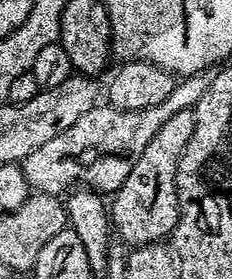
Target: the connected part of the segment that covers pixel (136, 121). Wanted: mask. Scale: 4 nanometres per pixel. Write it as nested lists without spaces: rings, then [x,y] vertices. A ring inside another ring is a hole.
[[[207,73],[180,78],[173,93],[169,93],[161,105],[153,105],[153,109],[122,111],[110,105],[91,107],[89,113],[69,125],[65,133],[57,133],[57,137],[45,141],[45,145],[33,149],[33,153],[21,161],[28,188],[32,192],[43,191],[46,195],[57,196],[70,192],[76,185],[90,187],[100,193],[118,191],[125,177],[133,173],[133,165],[137,165],[141,153],[145,153],[145,145],[153,141],[161,125],[165,125],[173,113],[194,109],[197,101],[201,101],[201,93],[205,93],[210,84],[211,75]]]

